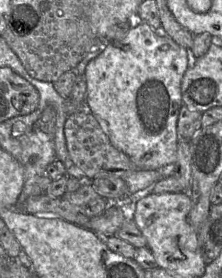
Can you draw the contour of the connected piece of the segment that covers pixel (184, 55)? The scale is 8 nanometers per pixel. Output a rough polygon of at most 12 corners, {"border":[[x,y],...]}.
{"border":[[139,22],[85,104],[138,170],[177,159],[191,50]]}

